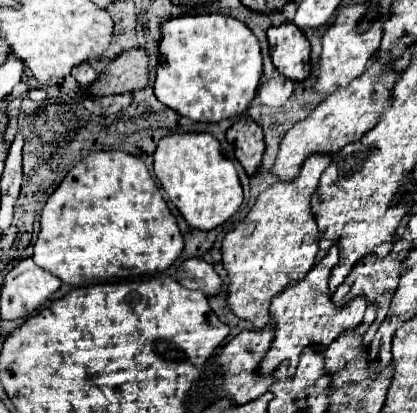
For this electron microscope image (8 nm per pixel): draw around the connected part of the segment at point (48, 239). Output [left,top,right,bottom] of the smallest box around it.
[33,151,183,287]

